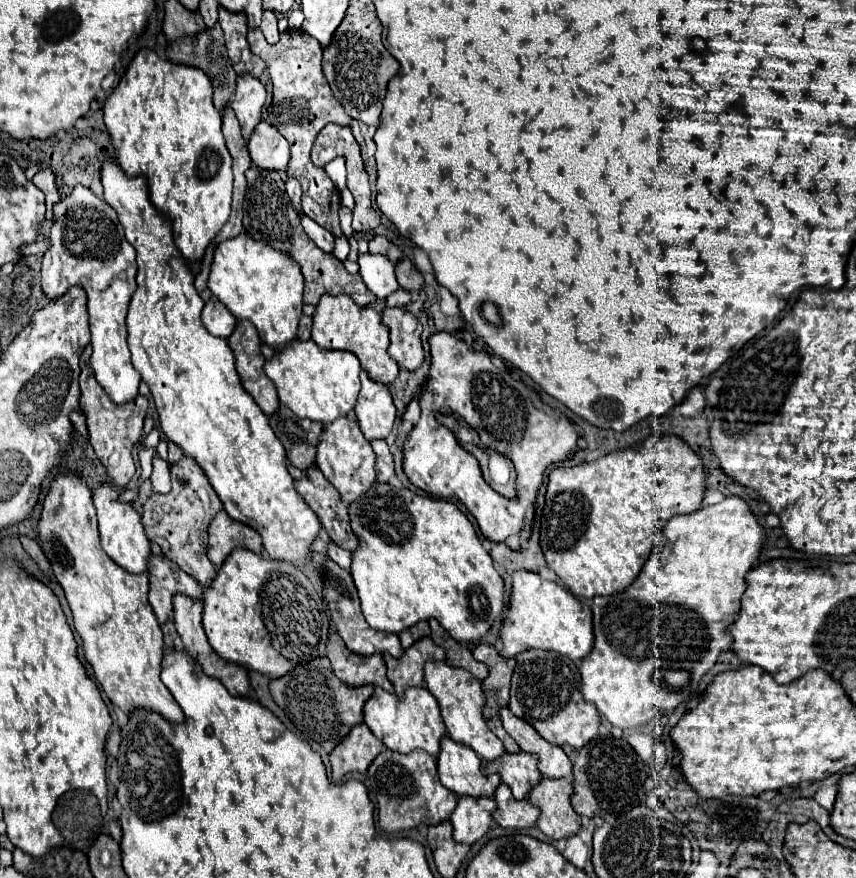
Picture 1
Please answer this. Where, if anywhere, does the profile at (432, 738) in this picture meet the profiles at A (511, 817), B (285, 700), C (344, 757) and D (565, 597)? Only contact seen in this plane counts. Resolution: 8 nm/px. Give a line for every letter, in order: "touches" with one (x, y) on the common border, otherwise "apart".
A: apart
B: touches (365, 702)
C: touches (374, 734)
D: apart

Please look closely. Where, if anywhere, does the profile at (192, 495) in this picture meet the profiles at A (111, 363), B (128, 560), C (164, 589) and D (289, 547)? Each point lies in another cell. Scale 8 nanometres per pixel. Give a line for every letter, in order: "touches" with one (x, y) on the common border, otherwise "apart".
A: apart
B: touches (144, 528)
C: touches (181, 568)
D: touches (207, 479)

